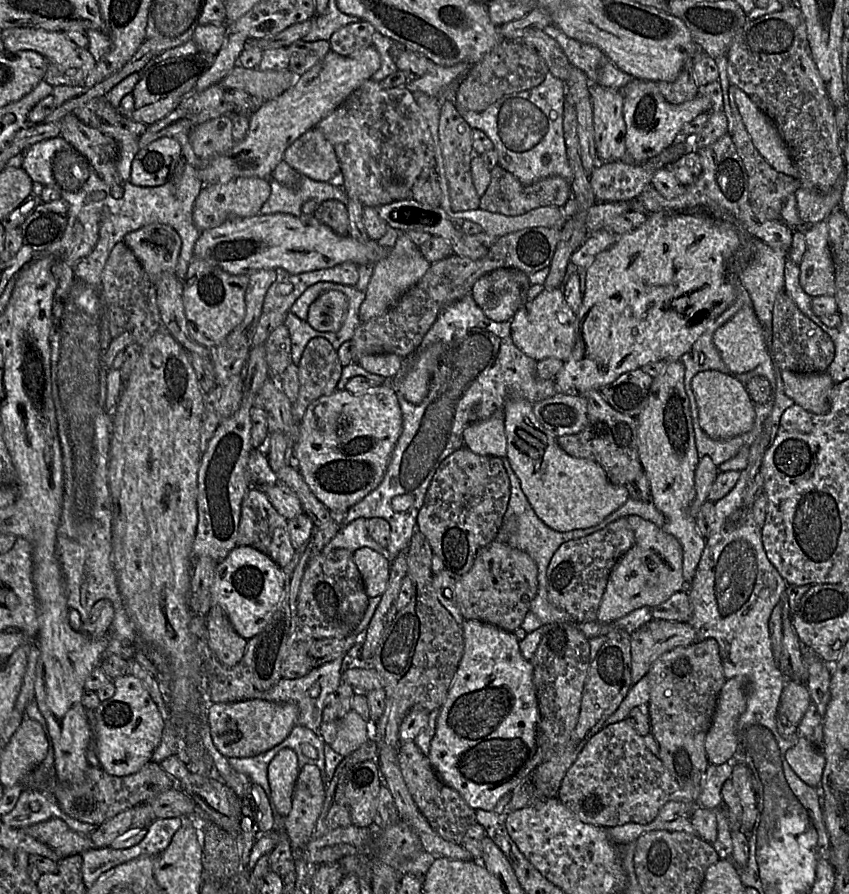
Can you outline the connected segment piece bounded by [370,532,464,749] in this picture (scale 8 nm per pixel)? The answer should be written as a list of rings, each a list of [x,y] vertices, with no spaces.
[[[415,532],[406,551],[408,576],[415,585],[415,595],[411,601],[397,611],[394,618],[383,630],[378,646],[371,661],[383,679],[386,691],[385,708],[376,722],[371,722],[372,736],[381,745],[398,747],[400,742],[399,727],[404,717],[414,709],[425,709],[429,712],[444,704],[448,691],[464,653],[463,626],[459,625],[451,613],[440,603],[433,587],[434,574],[431,569],[434,553],[423,534]]]

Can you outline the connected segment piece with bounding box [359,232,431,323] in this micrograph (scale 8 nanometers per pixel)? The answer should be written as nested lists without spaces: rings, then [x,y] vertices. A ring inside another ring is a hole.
[[[400,232],[395,245],[387,256],[374,265],[373,273],[365,292],[365,298],[359,309],[361,323],[381,316],[400,299],[400,297],[414,286],[427,272],[430,263],[421,255],[418,247]]]

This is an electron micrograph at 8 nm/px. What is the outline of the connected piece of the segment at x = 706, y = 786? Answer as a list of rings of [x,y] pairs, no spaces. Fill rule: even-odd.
[[[731,763],[710,764],[701,781],[701,793],[697,800],[697,807],[715,810],[725,806],[723,805],[721,790],[726,781],[731,781],[732,770],[733,765]]]

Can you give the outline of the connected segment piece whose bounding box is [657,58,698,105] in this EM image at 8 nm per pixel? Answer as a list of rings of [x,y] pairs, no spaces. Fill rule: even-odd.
[[[694,58],[688,61],[676,79],[670,82],[657,82],[664,99],[671,104],[682,104],[695,98],[698,86],[693,71]]]

